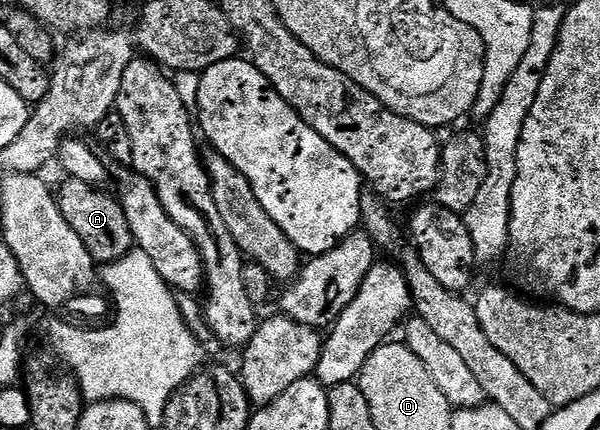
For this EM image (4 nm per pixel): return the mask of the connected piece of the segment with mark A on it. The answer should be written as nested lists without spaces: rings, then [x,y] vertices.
[[[70,177],[62,180],[59,191],[57,187],[57,210],[69,221],[70,234],[77,240],[78,246],[87,250],[88,256],[96,264],[106,265],[125,257],[135,247],[133,229],[125,217],[125,209],[119,204],[114,194],[106,195],[103,189],[77,181]]]

